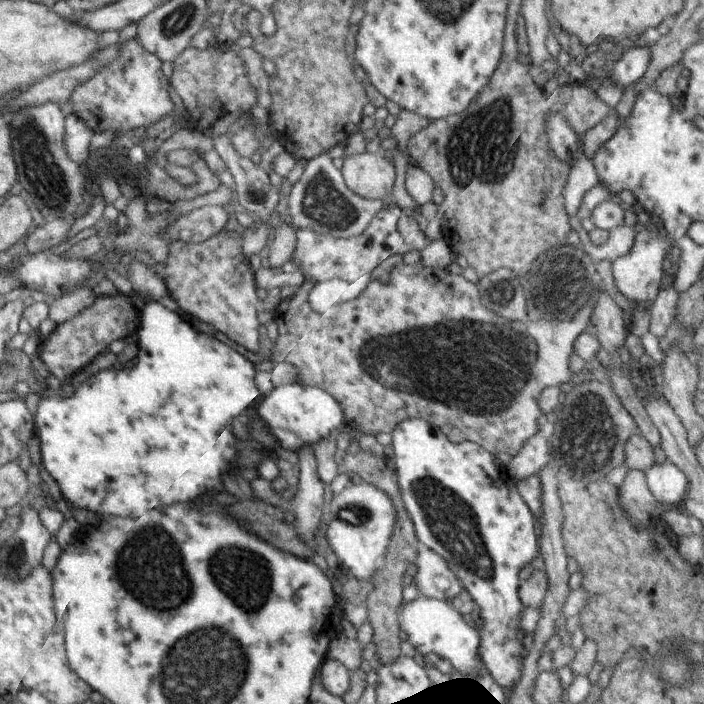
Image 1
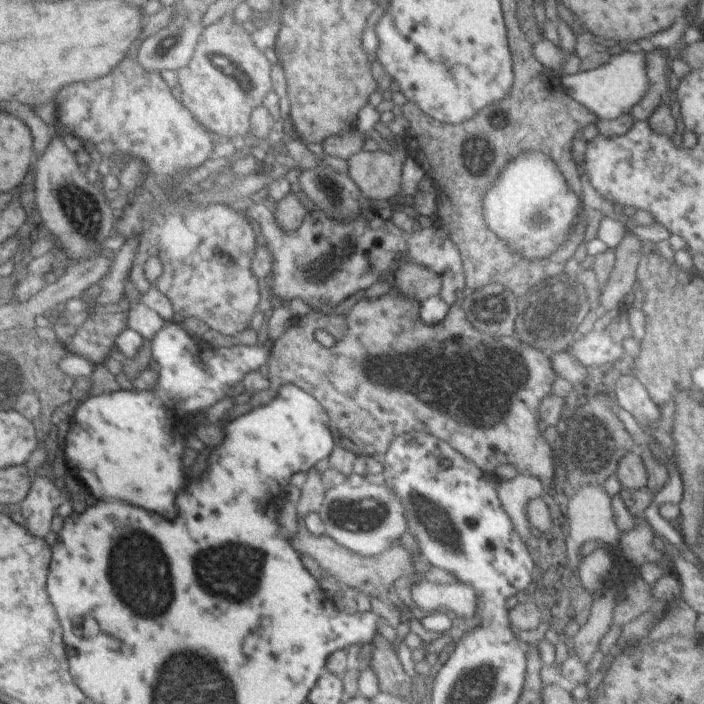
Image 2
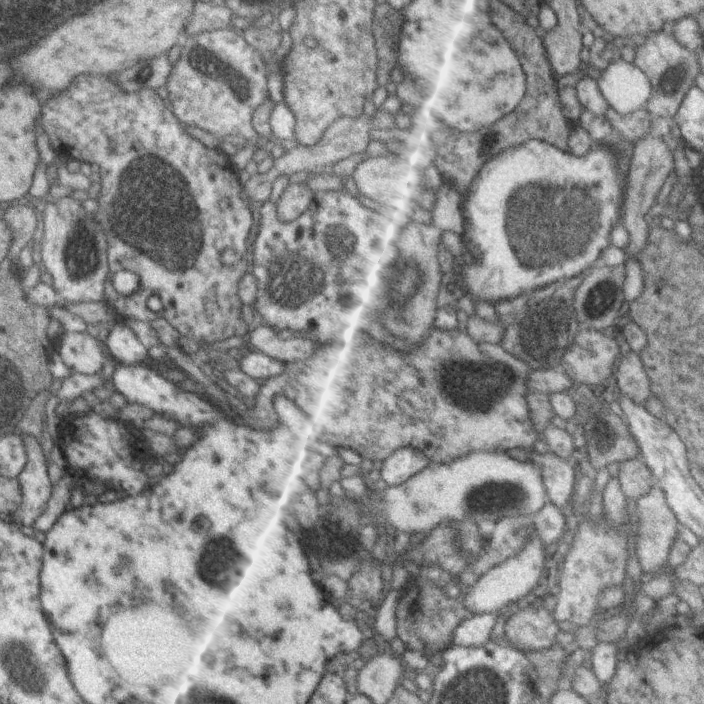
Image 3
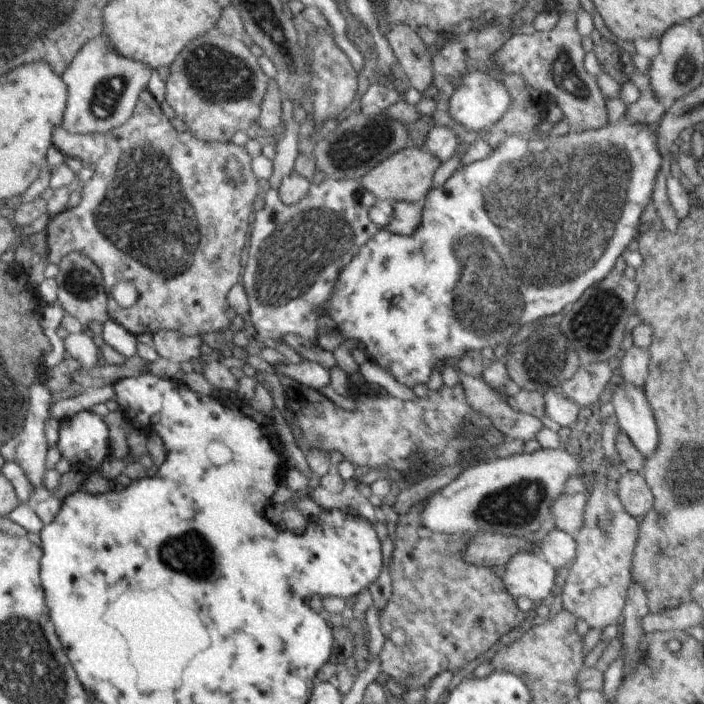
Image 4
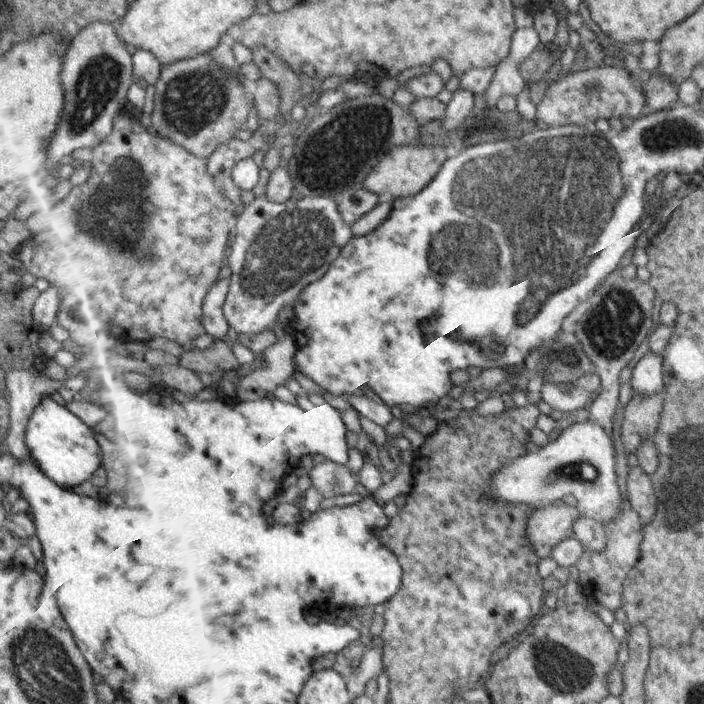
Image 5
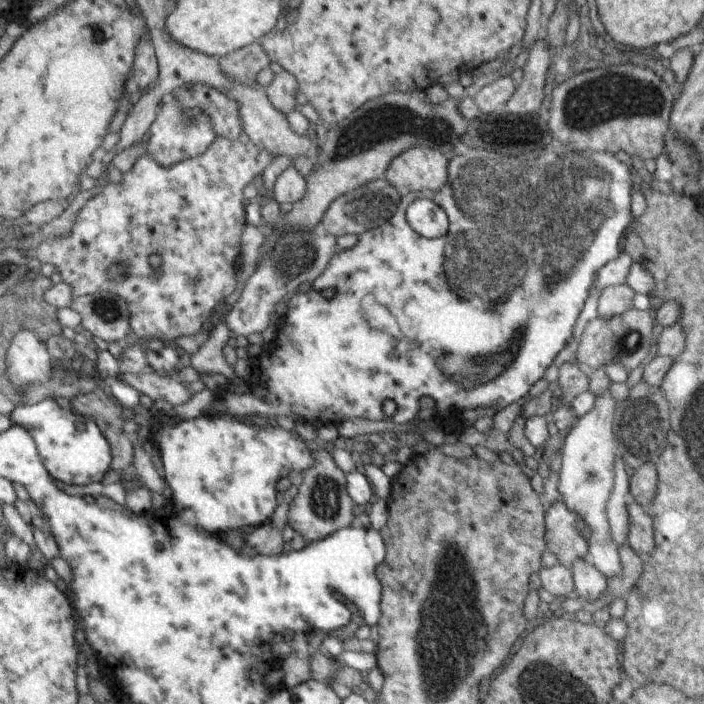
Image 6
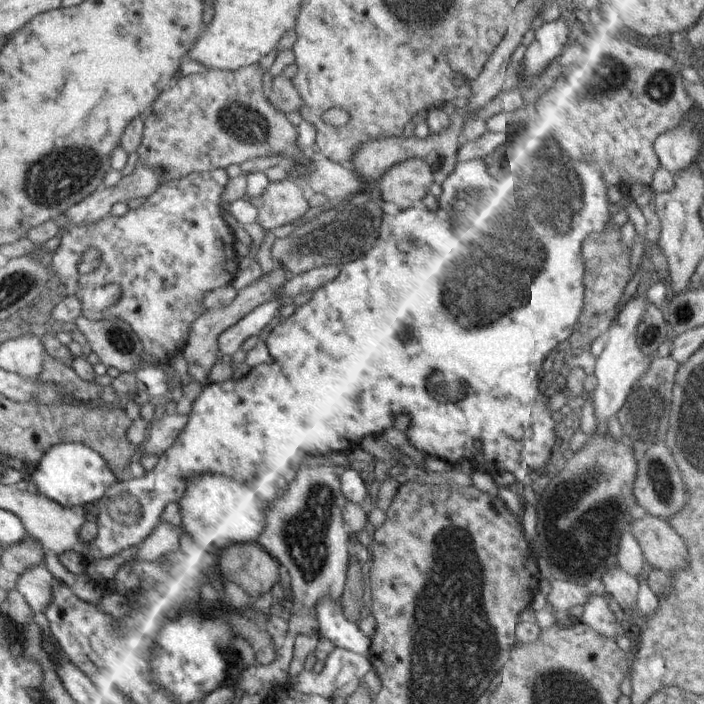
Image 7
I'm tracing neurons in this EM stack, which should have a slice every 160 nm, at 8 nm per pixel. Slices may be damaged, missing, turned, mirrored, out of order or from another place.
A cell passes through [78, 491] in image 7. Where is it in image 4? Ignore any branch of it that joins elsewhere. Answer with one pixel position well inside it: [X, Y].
[84, 441]

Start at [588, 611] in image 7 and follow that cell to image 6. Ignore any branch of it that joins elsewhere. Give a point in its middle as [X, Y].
[588, 583]

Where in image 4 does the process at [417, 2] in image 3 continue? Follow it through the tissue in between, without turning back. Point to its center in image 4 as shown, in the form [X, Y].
[481, 101]

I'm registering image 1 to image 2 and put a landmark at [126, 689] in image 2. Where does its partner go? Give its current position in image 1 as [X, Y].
[131, 683]

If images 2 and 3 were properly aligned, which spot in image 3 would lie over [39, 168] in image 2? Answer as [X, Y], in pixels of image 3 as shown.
[37, 173]

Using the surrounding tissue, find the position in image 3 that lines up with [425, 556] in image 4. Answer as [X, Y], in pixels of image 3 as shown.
[427, 551]

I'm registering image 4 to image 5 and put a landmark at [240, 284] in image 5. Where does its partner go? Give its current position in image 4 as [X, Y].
[252, 285]

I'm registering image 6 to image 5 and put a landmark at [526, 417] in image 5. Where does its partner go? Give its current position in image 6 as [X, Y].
[519, 429]

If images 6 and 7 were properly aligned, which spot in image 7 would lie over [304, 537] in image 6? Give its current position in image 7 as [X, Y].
[308, 541]

